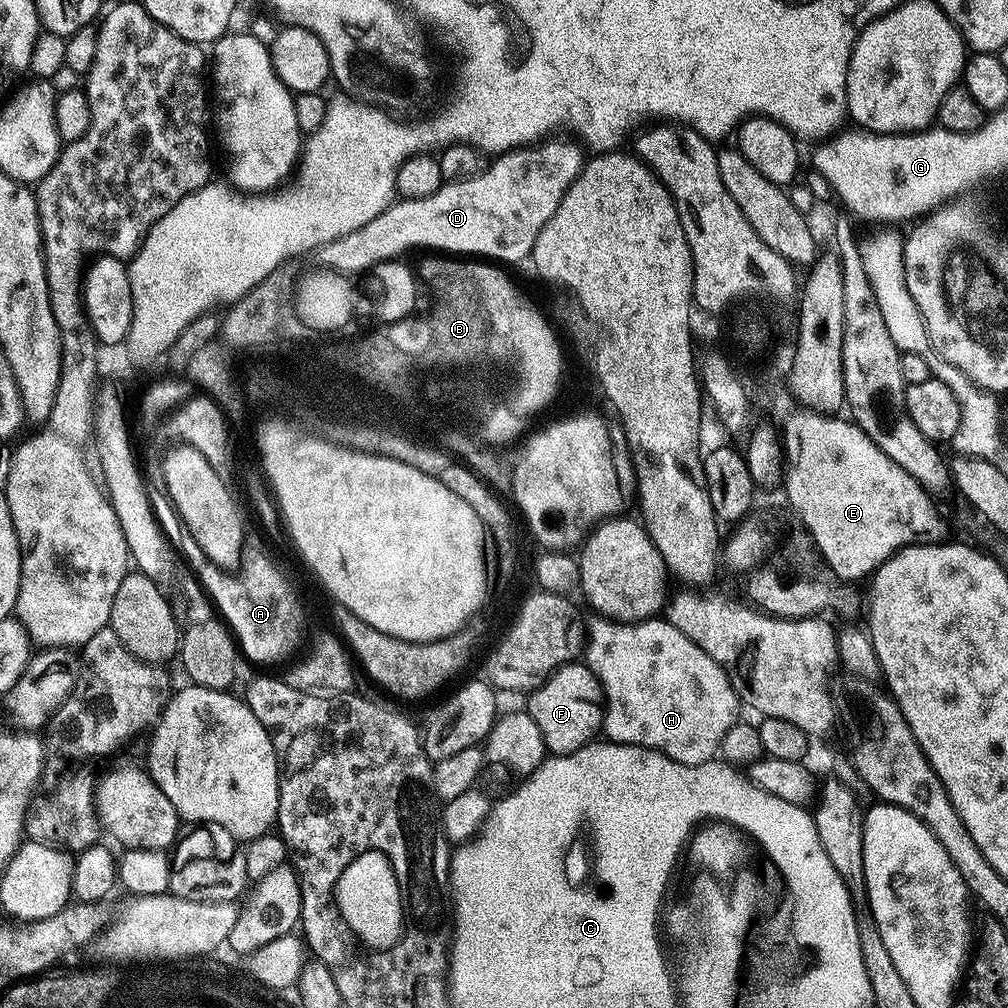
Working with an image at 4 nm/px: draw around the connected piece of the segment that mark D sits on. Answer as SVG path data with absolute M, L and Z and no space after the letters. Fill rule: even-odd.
M558 138L527 148L514 148L510 152L497 155L482 174L469 180L445 182L438 191L426 198L397 199L388 205L385 212L378 214L378 218L366 222L366 226L342 238L331 240L319 249L319 263L340 273L367 273L377 264L403 257L402 254L407 248L435 250L440 254L471 254L476 258L487 258L489 261L503 262L505 265L516 264L519 260L527 261L531 257L532 247L542 226L550 222L566 190L576 181L577 174L586 163L586 156L583 156L585 153L579 147L576 149L574 145L562 144L556 139Z

